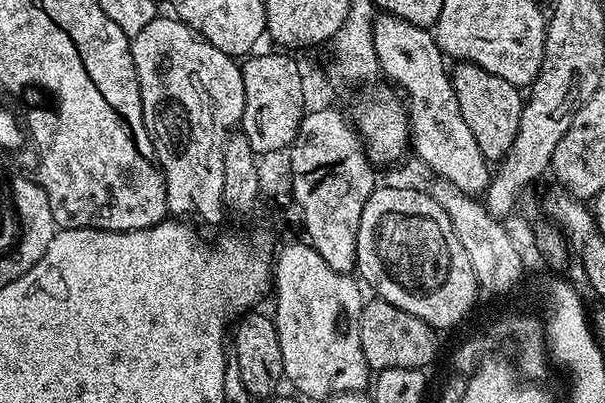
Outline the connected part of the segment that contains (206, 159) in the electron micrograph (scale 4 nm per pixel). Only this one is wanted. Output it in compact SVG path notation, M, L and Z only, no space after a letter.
M168 16L151 19L139 35L131 38L143 119L165 176L168 212L177 219L198 217L217 225L225 209L225 140L240 126L245 102L241 65L198 37L190 25Z

